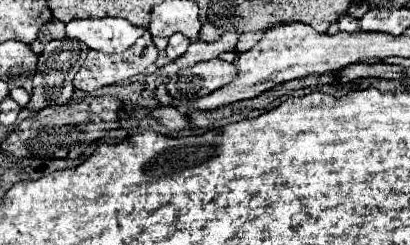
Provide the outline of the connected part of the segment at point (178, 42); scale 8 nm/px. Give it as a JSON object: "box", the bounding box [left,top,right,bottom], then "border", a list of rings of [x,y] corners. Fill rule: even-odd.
{"box":[166,34,190,60],"border":[[[174,34],[170,40],[168,40],[168,48],[166,48],[166,54],[170,60],[176,60],[180,58],[180,54],[184,54],[190,46],[190,38],[182,36],[182,34]]]}

